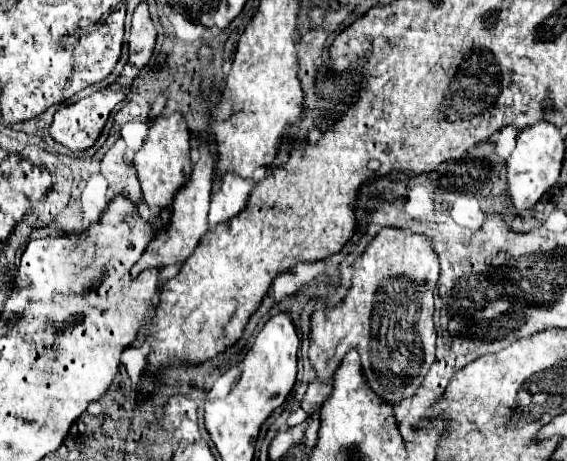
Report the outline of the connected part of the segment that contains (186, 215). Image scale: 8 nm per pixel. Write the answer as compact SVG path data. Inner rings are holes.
M201 142L199 144L199 152L197 152L197 162L193 166L193 174L189 178L189 182L175 196L171 222L169 222L169 226L165 230L161 230L157 234L157 238L153 238L147 244L141 260L131 268L131 276L133 278L137 278L143 270L149 270L149 268L165 268L165 266L171 266L171 264L185 262L193 254L193 250L197 248L201 236L209 228L207 226L207 212L209 212L211 186L213 186L213 158L209 154L209 144Z

